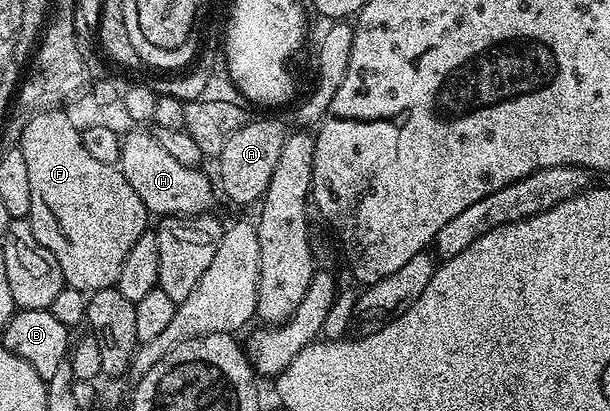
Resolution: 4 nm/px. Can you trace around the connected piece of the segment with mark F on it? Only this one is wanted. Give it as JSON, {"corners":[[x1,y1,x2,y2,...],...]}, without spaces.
{"corners":[[65,109,40,112,28,120,22,133,20,149,28,163,28,185,32,192,28,221,38,245,48,248,48,252,56,256,56,264,60,264,66,285,93,292,117,283,124,256,128,256,128,252,132,252,132,244,147,233,148,211,144,200,136,196,132,184,128,184,117,165,109,166,104,164,104,160,96,160,89,155,88,148,84,148,82,143,82,130,74,127,73,120,66,114,69,113]]}

